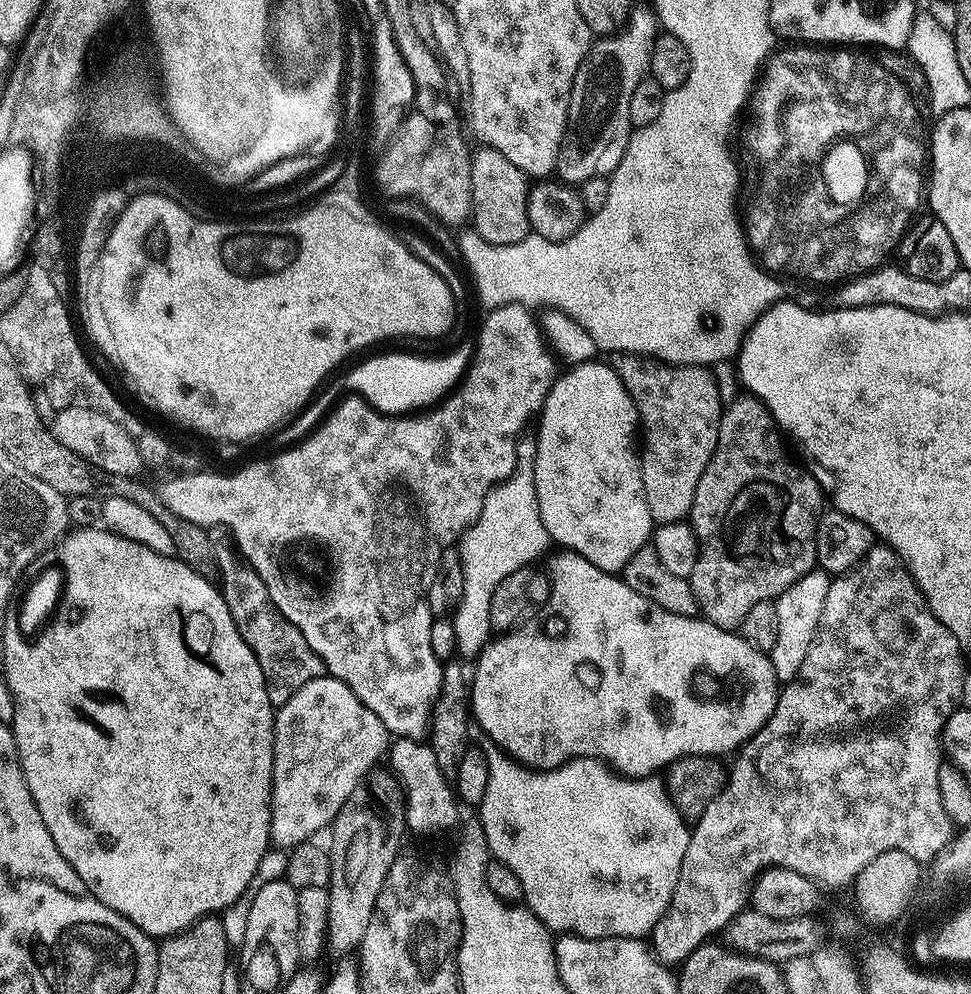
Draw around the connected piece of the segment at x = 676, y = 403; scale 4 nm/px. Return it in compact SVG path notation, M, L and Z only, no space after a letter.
M613 352L610 363L630 394L642 425L642 486L657 525L687 521L698 478L718 446L720 394L707 367L661 363L634 353Z

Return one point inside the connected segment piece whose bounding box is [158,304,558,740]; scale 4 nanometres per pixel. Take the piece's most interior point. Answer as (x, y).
(347, 531)

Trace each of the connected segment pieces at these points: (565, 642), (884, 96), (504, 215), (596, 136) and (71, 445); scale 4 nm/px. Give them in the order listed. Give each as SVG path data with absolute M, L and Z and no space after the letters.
M560 550L557 553L552 560L552 566L548 568L552 582L552 593L548 596L548 601L531 618L485 644L480 655L475 657L476 669L473 672L471 669L470 672L471 715L475 723L477 720L481 730L488 735L487 739L504 755L528 770L548 772L552 768L562 767L570 760L591 758L603 760L619 773L641 776L659 773L659 768L667 769L675 760L681 760L684 756L720 758L723 757L723 752L735 753L747 744L754 733L762 730L770 714L774 714L774 706L781 689L769 653L759 652L736 632L722 630L699 615L670 614L670 610L654 606L650 598L642 598L642 594L630 590L630 586L626 586L626 582L619 575L598 570L594 562L586 562L586 558L576 552Z
M784 46L780 53L769 55L766 63L762 68L762 75L759 77L758 83L755 85L754 91L750 96L750 109L752 108L752 121L748 124L748 172L742 176L742 223L744 225L744 234L748 237L748 246L752 249L755 259L767 271L775 274L777 277L793 276L796 280L809 280L812 284L833 284L839 285L841 282L847 282L857 276L865 276L867 272L875 272L877 268L885 263L884 260L888 255L897 251L898 245L904 239L905 232L908 231L913 223L914 217L921 211L922 197L926 192L926 132L920 129L920 120L922 114L916 109L916 104L912 101L912 95L906 90L906 86L902 86L902 82L898 82L898 78L894 78L894 74L890 74L890 70L886 70L880 65L879 59L863 56L863 51L849 50L844 46Z
M477 147L472 152L472 215L471 227L487 244L510 246L522 242L530 234L528 227L529 177L514 162L510 162L498 150Z
M633 7L628 14L623 28L613 32L611 36L597 39L588 49L588 56L578 66L578 74L574 74L574 86L570 90L570 110L568 111L568 129L556 159L555 175L569 186L579 186L586 178L609 177L612 171L622 162L622 154L626 154L626 146L633 134L630 122L630 97L634 95L634 86L645 79L648 72L648 59L658 35L658 21L651 7Z
M72 404L69 408L55 409L54 415L56 417L50 420L54 438L58 438L58 442L62 442L66 450L74 450L78 458L90 462L95 466L96 471L104 473L105 476L127 476L129 478L139 477L145 471L142 457L139 454L137 437L128 434L113 419L106 418L105 414Z

